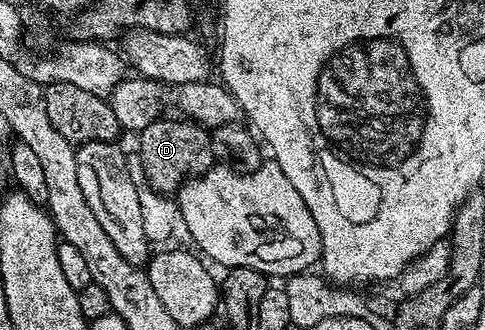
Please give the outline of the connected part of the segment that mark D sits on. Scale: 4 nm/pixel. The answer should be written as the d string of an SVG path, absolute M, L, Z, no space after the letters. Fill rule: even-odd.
M169 118L154 120L137 137L138 149L136 149L136 155L141 160L141 175L146 175L147 182L155 188L154 192L158 194L177 193L184 183L184 178L197 178L207 168L213 168L216 164L216 157L212 150L212 142L210 141L210 132L192 120L185 118L174 119L178 120L169 120Z

